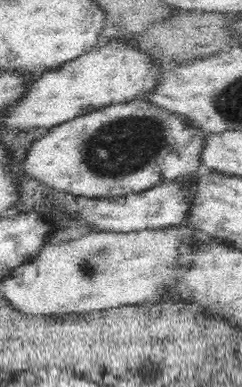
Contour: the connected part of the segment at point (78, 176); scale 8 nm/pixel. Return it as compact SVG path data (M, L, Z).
M147 99L93 110L92 113L45 130L45 134L47 136L39 136L37 142L30 144L27 156L21 162L23 174L73 196L99 199L121 197L141 193L161 183L181 180L204 170L203 154L207 133L193 125L191 119Z

